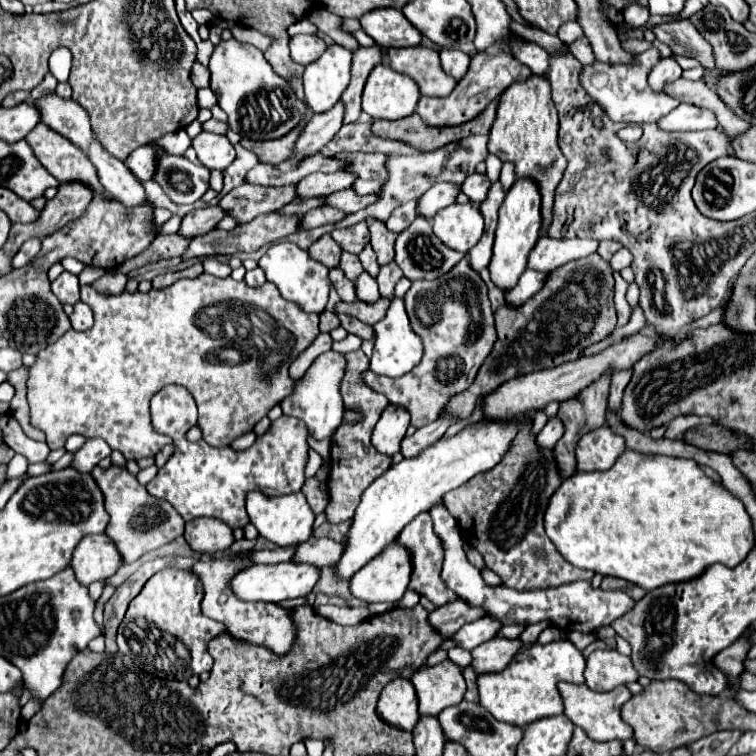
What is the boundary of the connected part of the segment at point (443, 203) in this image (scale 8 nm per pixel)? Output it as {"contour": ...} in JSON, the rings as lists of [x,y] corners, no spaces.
{"contour":[[[439,182],[433,184],[421,198],[419,198],[419,214],[427,216],[429,220],[441,210],[447,208],[449,204],[453,204],[457,200],[457,194],[461,192],[459,184],[451,184],[451,182]]]}

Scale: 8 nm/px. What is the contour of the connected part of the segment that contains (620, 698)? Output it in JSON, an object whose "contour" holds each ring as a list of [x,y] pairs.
{"contour":[[[563,682],[563,684],[559,684],[559,692],[561,692],[563,704],[565,704],[565,716],[575,726],[581,726],[587,732],[587,736],[591,736],[591,740],[607,742],[607,740],[629,740],[629,738],[633,738],[633,728],[621,718],[621,706],[633,696],[627,686],[619,686],[619,688],[613,688],[609,692],[595,692],[595,690],[587,688],[585,684],[573,686],[573,684]]]}

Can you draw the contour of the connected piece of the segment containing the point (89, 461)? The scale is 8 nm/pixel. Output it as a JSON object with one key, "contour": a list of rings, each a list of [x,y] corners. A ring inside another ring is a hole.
{"contour":[[[89,438],[77,452],[73,466],[79,470],[93,470],[101,458],[111,454],[111,446],[103,438]]]}

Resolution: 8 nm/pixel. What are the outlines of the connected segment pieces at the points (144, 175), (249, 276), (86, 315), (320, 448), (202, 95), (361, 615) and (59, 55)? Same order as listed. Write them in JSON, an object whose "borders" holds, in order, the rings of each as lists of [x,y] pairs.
{"borders":[[[[139,146],[137,150],[133,150],[129,156],[127,156],[127,168],[131,172],[135,172],[135,176],[145,182],[145,180],[151,180],[153,174],[155,174],[155,160],[159,156],[159,150],[157,146],[151,148],[149,146]]],[[[257,266],[257,268],[253,268],[253,270],[247,270],[247,274],[245,274],[245,282],[249,284],[249,286],[261,286],[263,282],[265,282],[265,274],[263,274],[263,270]]],[[[77,302],[75,312],[71,314],[71,324],[75,330],[89,330],[93,326],[93,312],[87,304]]],[[[310,435],[307,437],[307,443],[309,447],[319,453],[323,458],[330,456],[331,450],[331,439],[326,438],[325,440],[317,441]]],[[[211,88],[199,90],[199,108],[213,108],[217,104],[217,96],[213,94]]],[[[315,606],[313,608],[317,614],[323,614],[339,624],[361,624],[367,616],[369,616],[369,610],[367,606],[359,606],[359,608],[349,608],[349,606]]],[[[57,48],[49,58],[49,70],[59,82],[65,82],[71,70],[71,52],[67,48]]]]}

